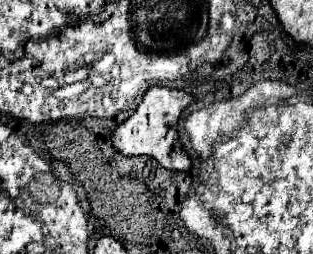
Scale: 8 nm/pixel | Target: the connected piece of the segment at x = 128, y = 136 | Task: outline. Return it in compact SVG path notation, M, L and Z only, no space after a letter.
M153 86L145 92L139 108L129 116L125 122L121 122L113 134L111 134L111 144L113 148L123 154L123 156L151 156L155 158L163 168L169 170L189 170L191 160L183 150L175 150L177 142L177 120L181 112L185 110L187 104L193 102L193 96L183 92L183 90L171 90L171 88L159 88Z

